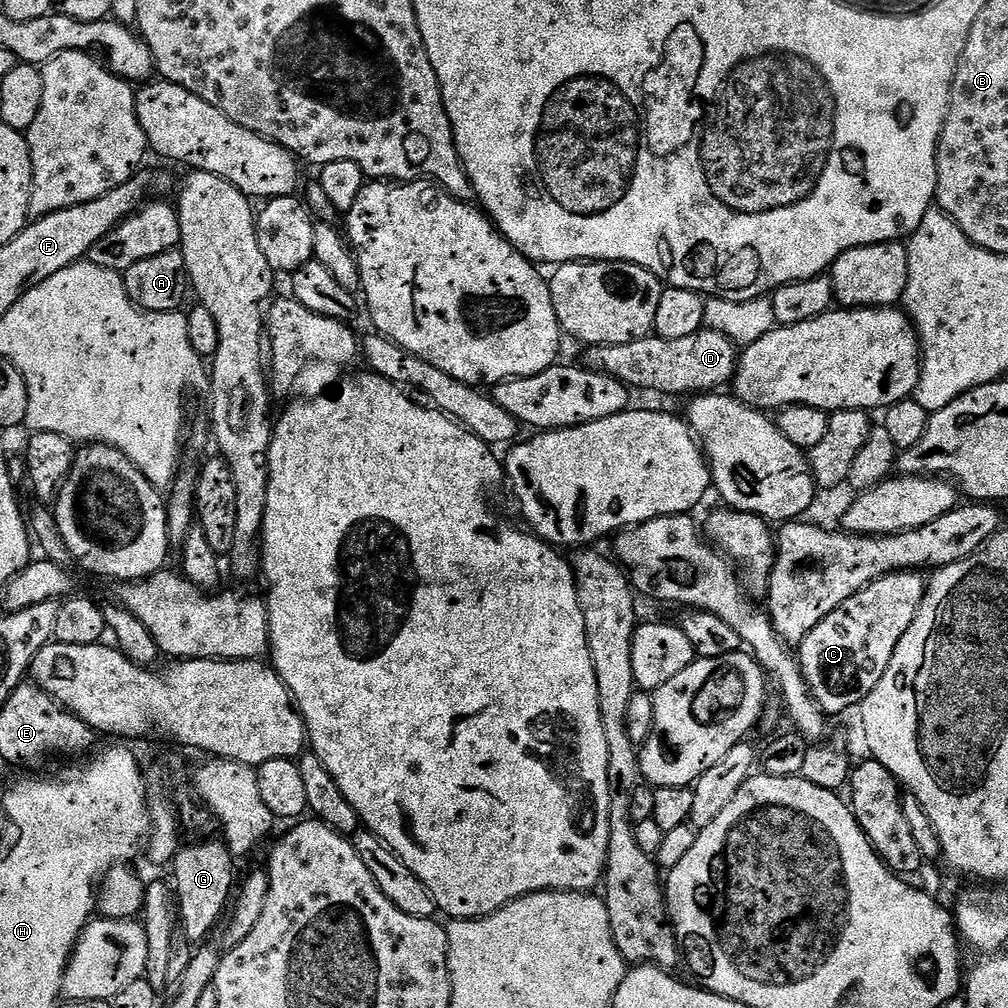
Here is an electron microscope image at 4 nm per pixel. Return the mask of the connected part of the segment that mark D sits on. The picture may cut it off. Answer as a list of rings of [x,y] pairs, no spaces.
[[[703,327],[699,332],[690,334],[690,338],[662,338],[655,334],[649,334],[621,344],[594,344],[583,349],[583,363],[593,372],[602,372],[606,376],[613,376],[627,384],[629,389],[641,388],[644,392],[665,392],[668,396],[695,397],[697,394],[712,394],[723,384],[731,385],[736,374],[738,363],[738,346],[724,334],[718,334]]]

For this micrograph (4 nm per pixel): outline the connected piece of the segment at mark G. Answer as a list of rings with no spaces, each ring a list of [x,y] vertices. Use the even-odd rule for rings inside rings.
[[[212,838],[201,839],[204,840],[201,844],[192,844],[189,848],[181,847],[170,865],[172,876],[176,879],[174,899],[178,905],[178,924],[182,929],[183,939],[193,946],[203,945],[207,941],[204,939],[215,930],[224,907],[226,912],[233,899],[234,885],[237,883],[236,876],[232,873],[234,857],[231,850],[223,839],[208,839]]]

